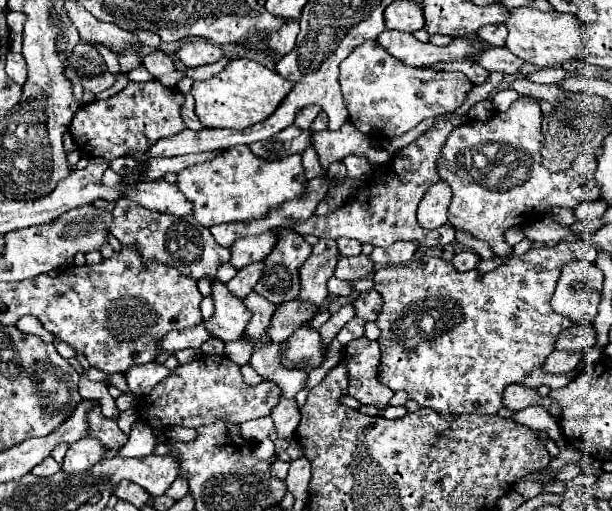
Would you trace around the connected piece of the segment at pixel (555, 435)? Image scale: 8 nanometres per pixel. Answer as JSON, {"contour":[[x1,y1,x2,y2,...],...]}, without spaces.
{"contour":[[532,405,532,407,526,407,524,411,516,411,512,415,512,419,520,425,526,425,530,429,536,429,536,431,544,431,548,433,548,437,552,441,562,441,564,435,560,431,560,425,558,425,558,419,554,419,544,405]]}

